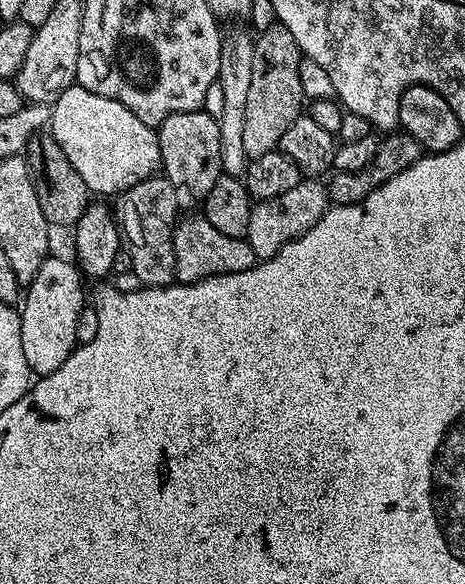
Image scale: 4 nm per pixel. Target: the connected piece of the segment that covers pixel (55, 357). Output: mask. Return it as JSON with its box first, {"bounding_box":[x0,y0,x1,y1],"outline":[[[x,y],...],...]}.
{"bounding_box":[20,257,84,377],"outline":[[[47,257],[34,280],[25,288],[20,303],[20,341],[24,341],[24,361],[28,361],[31,372],[38,377],[60,369],[78,346],[76,321],[80,321],[84,306],[84,276],[71,260],[70,263],[66,259]]]}

